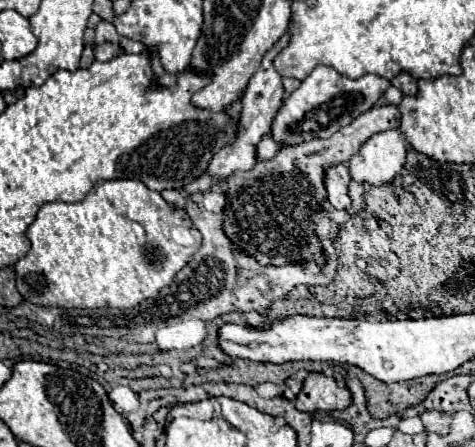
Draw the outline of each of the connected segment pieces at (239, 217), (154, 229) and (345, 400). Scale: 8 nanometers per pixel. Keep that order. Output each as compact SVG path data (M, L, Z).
M380 104L360 114L352 124L334 132L330 138L284 146L274 158L258 162L254 170L232 174L226 182L226 208L222 230L240 250L250 254L260 266L314 264L324 270L326 256L314 234L314 216L326 200L324 174L328 168L348 162L352 154L374 134L398 128L398 108Z
M106 180L74 204L46 202L28 226L26 236L32 248L14 264L16 288L24 300L36 306L58 308L134 308L142 300L158 296L164 286L170 286L176 272L190 262L202 244L202 236L190 216L170 206L158 192L148 190L138 180Z
M310 372L294 400L294 406L300 412L332 412L344 410L346 406L350 406L350 402L352 394L346 388L340 388L334 378L320 372Z

